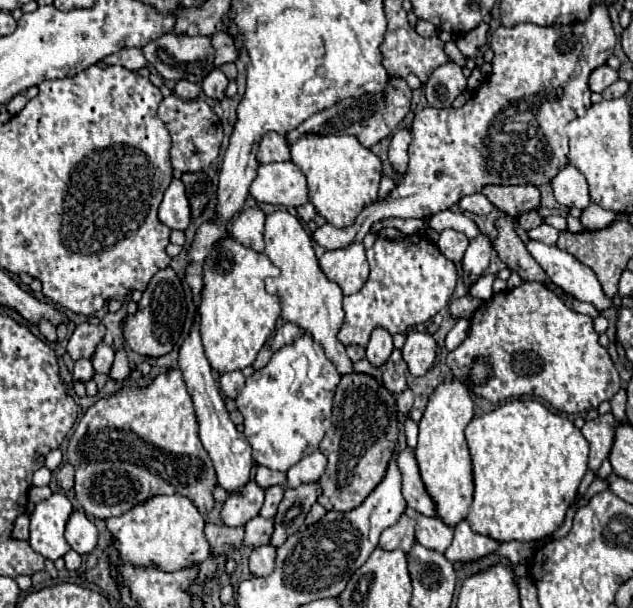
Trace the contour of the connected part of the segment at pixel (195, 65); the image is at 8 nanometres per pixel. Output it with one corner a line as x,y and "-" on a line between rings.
163,35
157,41
149,41
149,45
141,47
145,59
157,69
157,73
163,79
169,81
193,81
193,83
201,83
203,77
215,67
213,65
213,47
211,47
211,39
209,37
187,37
187,35

